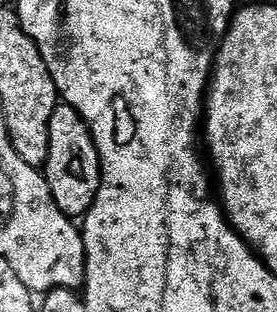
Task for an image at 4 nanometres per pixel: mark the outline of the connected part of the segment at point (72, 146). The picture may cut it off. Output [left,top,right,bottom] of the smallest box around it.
[46,102,100,218]

